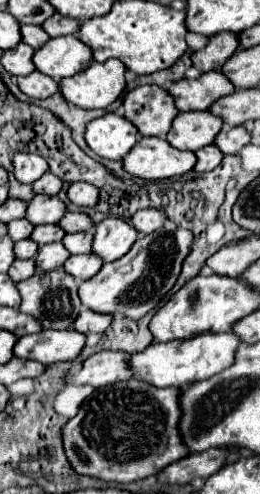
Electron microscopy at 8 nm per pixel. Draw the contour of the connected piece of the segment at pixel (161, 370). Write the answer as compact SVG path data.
M234 332L226 334L200 334L198 338L190 338L186 342L156 342L150 344L146 350L132 354L130 368L134 370L134 376L152 384L152 386L180 386L184 388L198 382L212 378L214 374L220 374L222 370L230 368L234 364L234 356L242 340Z

